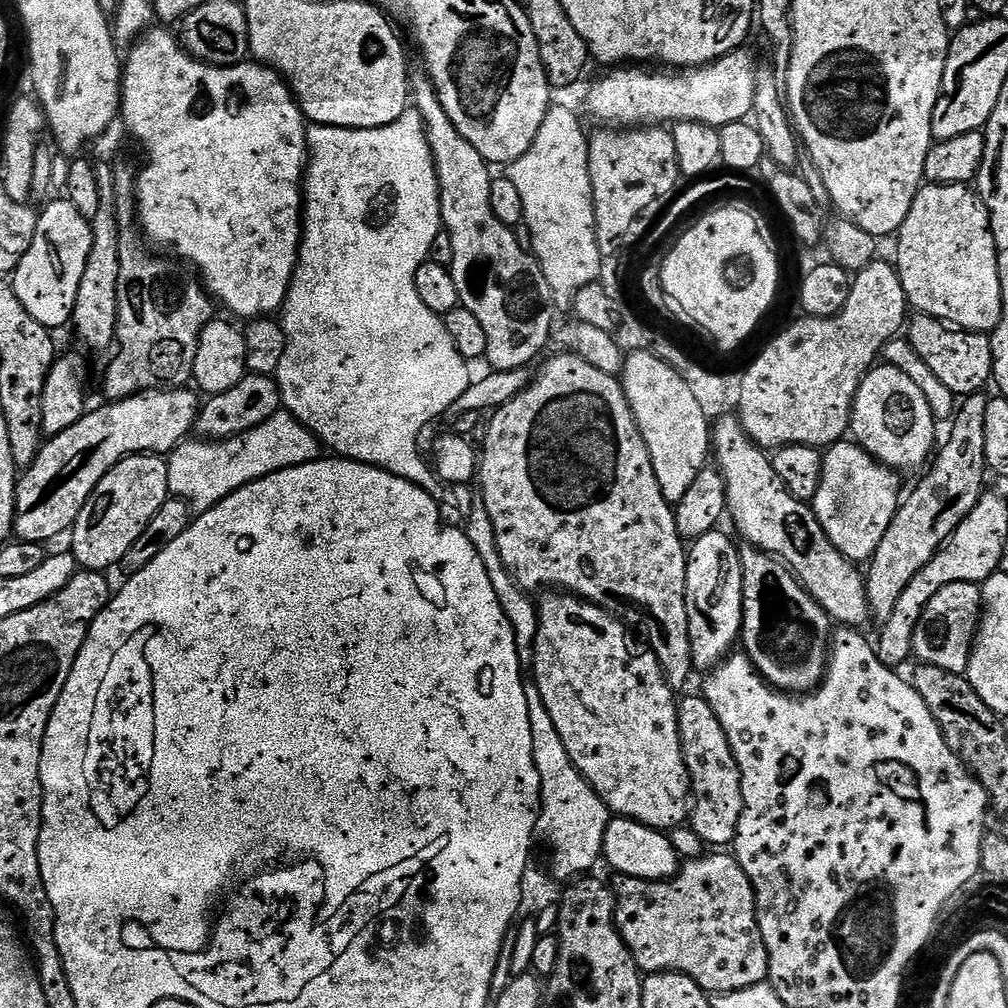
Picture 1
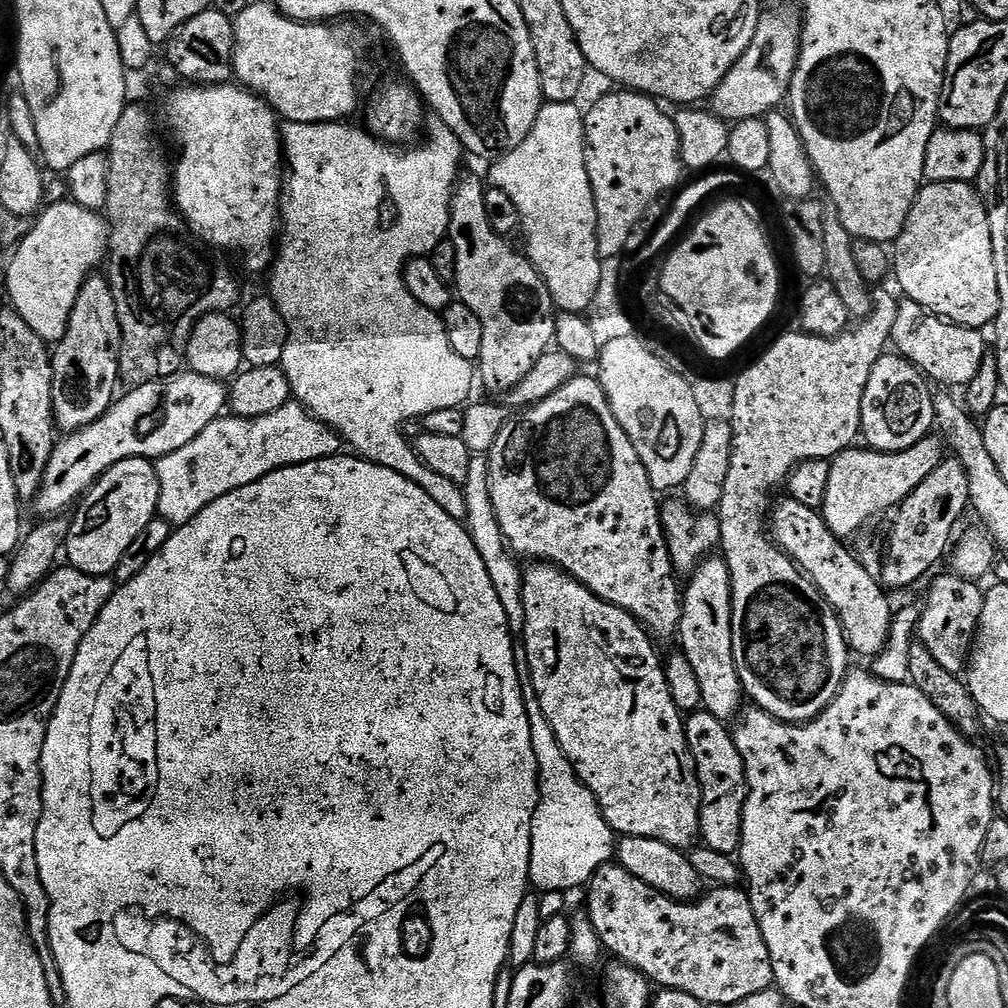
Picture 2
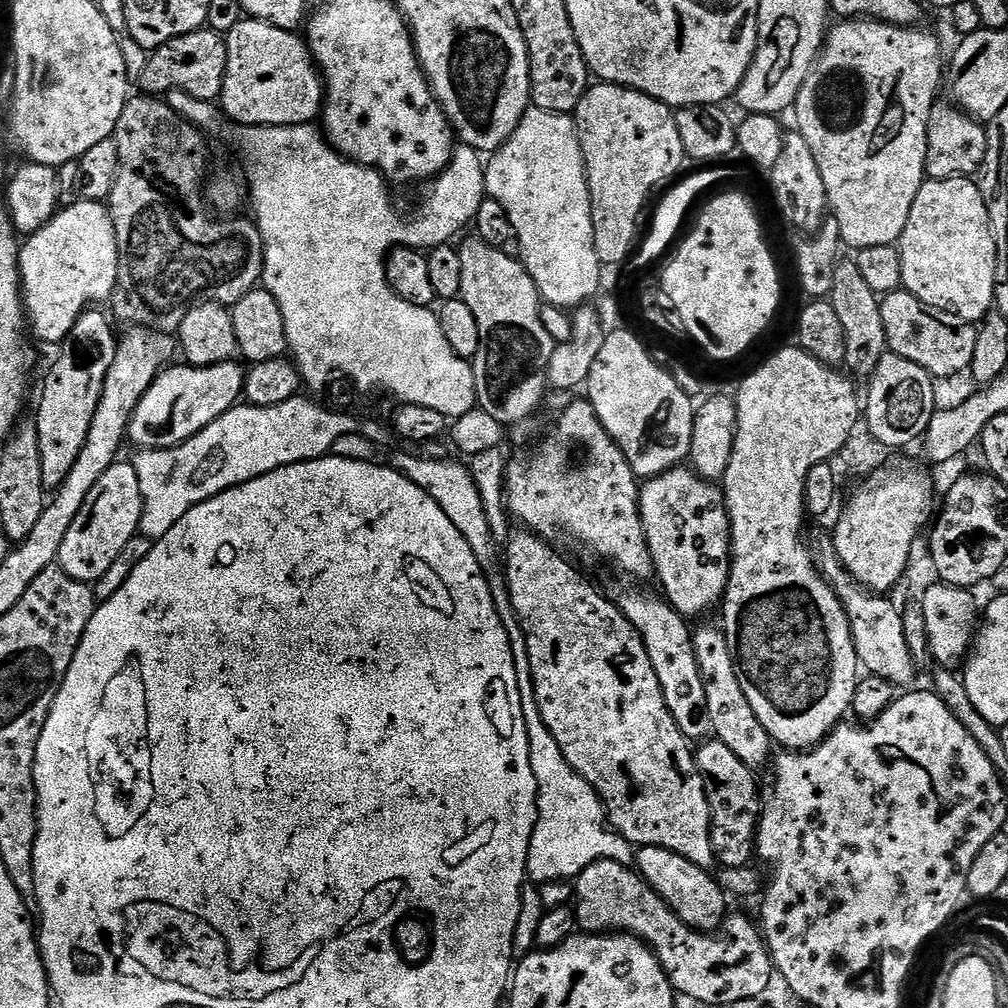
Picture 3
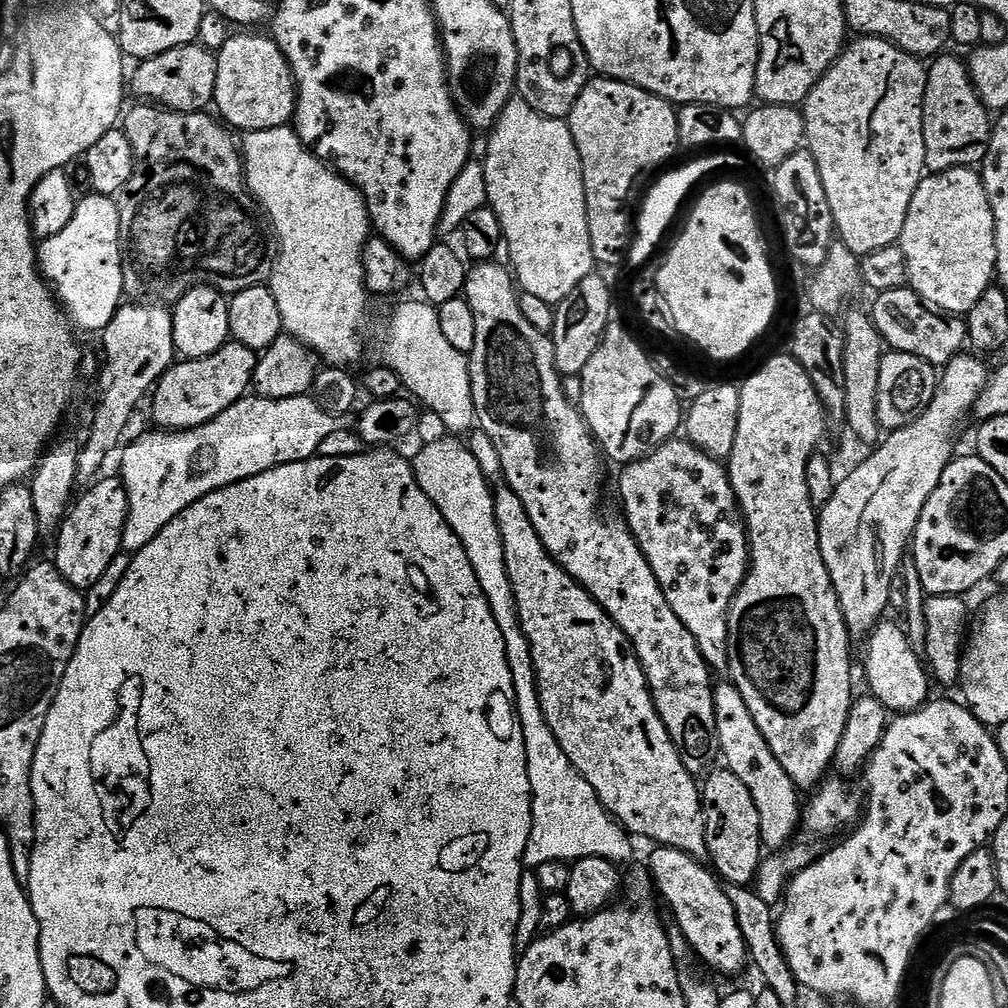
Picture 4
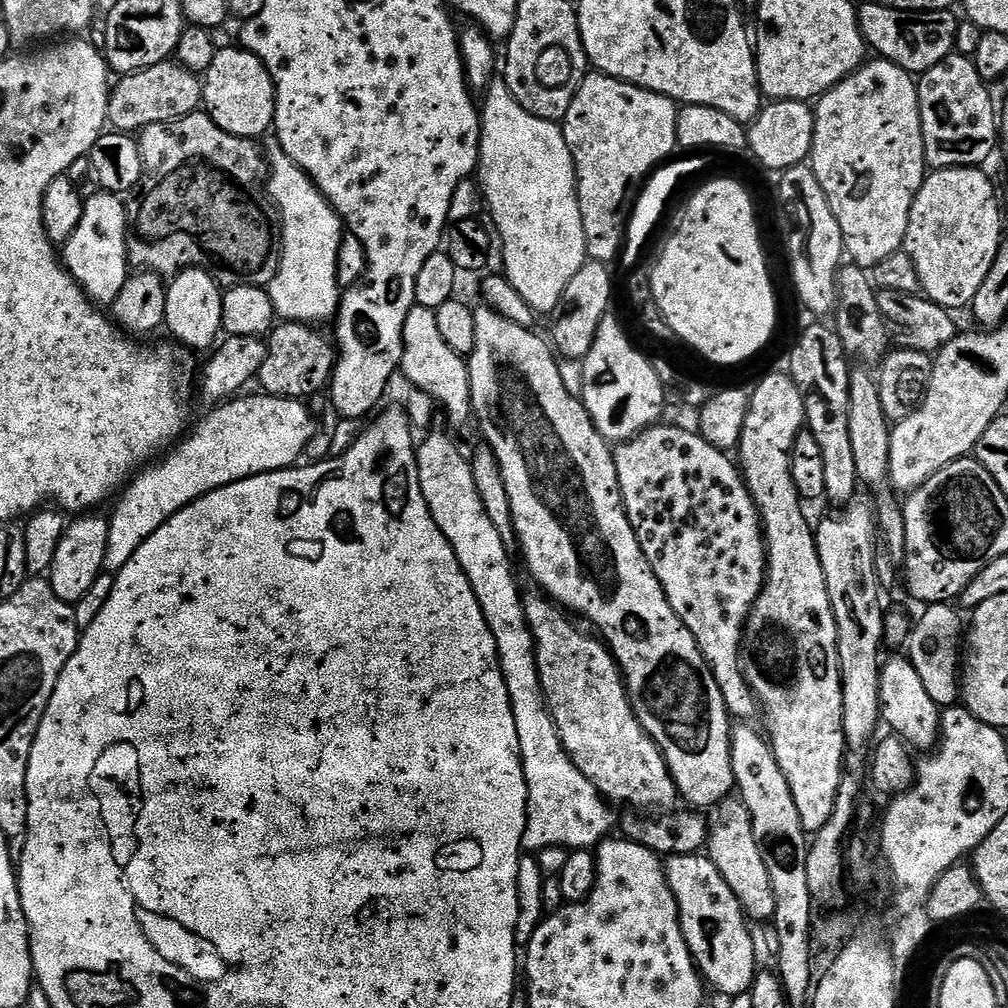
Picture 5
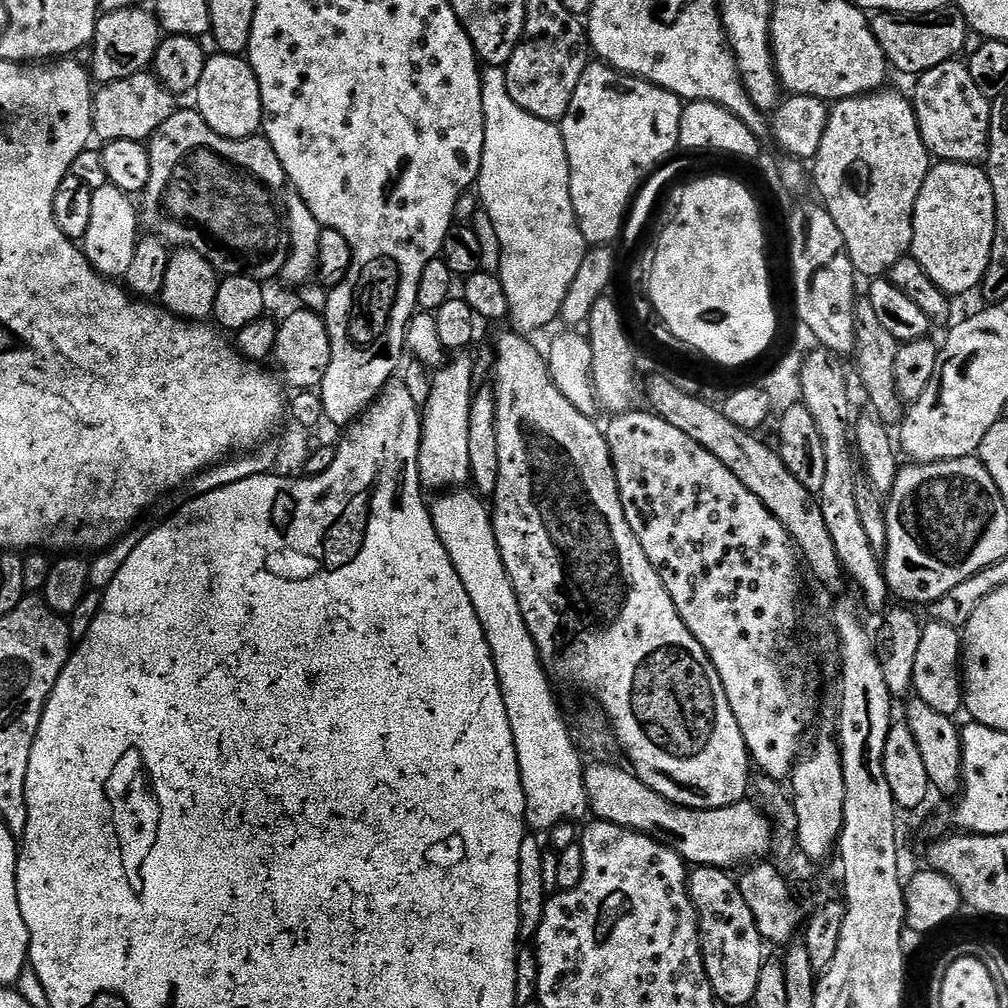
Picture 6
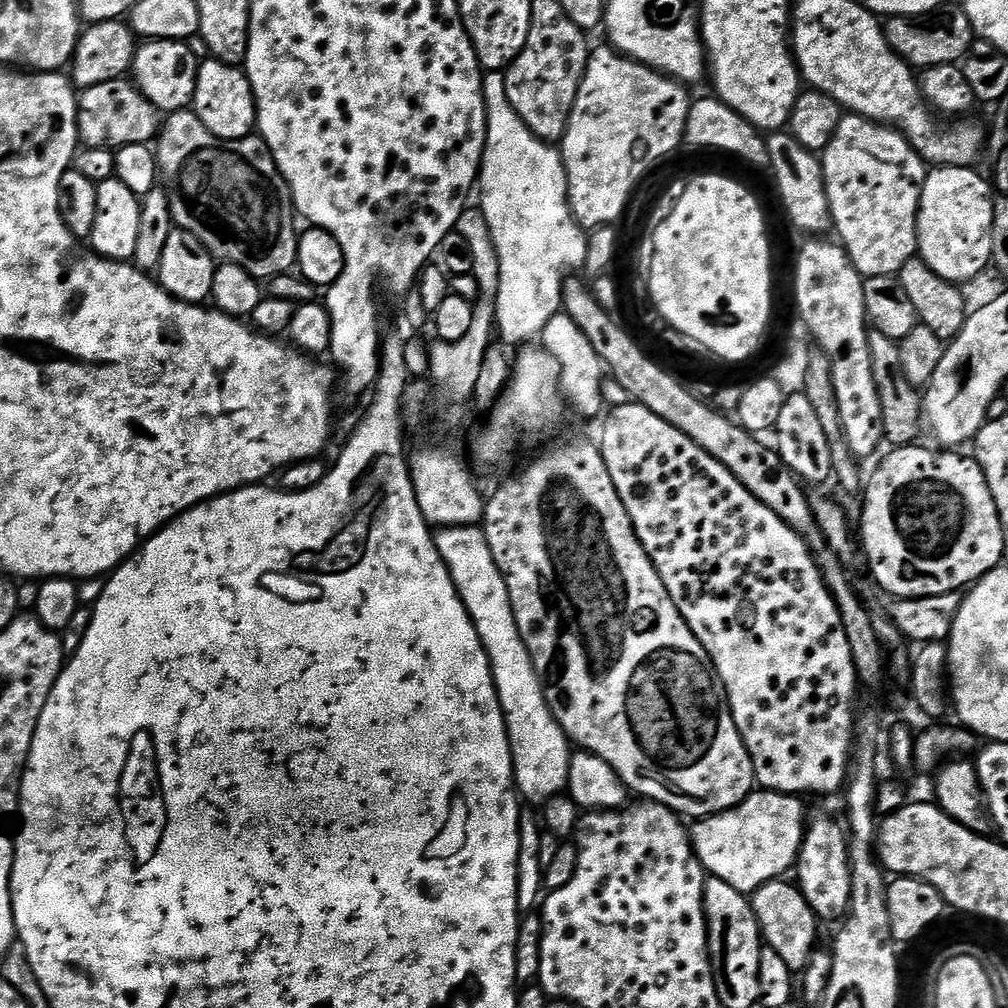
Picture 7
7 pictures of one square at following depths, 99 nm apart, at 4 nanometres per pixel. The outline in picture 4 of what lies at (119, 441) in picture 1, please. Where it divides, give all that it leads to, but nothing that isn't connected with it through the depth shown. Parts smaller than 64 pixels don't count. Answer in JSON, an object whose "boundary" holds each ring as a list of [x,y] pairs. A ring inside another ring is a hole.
{"boundary":[[[229,342],[206,358],[181,359],[173,364],[150,396],[155,427],[169,432],[189,432],[192,428],[210,422],[234,406],[234,402],[249,395],[257,359],[257,353],[246,346]]]}

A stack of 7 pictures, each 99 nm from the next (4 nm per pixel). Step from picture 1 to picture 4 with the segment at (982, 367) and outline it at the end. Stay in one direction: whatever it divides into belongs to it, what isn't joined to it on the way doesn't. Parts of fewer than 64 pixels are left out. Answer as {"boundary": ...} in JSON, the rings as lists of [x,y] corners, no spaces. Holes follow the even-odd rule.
{"boundary":[[[910,286],[886,290],[875,297],[870,317],[876,324],[885,345],[891,351],[914,354],[927,364],[943,366],[965,351],[968,344],[968,326],[963,316],[937,311],[928,305]]]}

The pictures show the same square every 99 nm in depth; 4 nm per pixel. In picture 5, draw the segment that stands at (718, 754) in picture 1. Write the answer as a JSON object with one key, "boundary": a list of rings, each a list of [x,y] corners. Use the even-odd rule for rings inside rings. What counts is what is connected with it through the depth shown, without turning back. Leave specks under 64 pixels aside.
{"boundary":[[[729,798],[716,805],[710,812],[710,829],[706,845],[706,855],[718,866],[718,874],[726,878],[726,886],[734,890],[734,898],[742,906],[749,921],[771,921],[774,914],[774,886],[770,886],[770,870],[766,870],[766,861],[754,838],[750,810],[739,798]]]}

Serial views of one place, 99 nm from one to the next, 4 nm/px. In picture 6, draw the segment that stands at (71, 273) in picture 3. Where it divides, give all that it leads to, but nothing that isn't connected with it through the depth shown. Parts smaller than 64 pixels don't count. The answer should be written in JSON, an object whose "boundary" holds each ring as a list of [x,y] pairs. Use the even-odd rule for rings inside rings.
{"boundary":[[[112,184],[92,189],[94,203],[90,206],[90,226],[82,241],[82,251],[92,263],[92,269],[105,278],[122,278],[130,270],[130,261],[134,259],[134,250],[138,239],[138,208],[133,197],[127,192],[118,190]]]}

